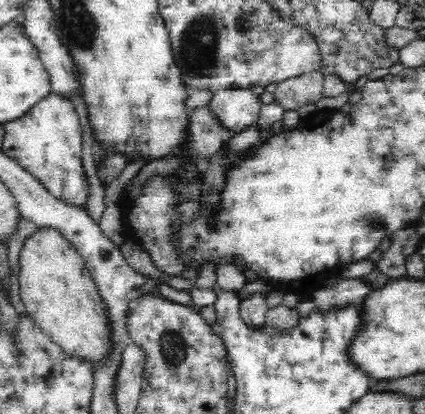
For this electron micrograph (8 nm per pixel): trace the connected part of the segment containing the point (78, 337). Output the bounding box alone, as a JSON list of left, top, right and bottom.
[19,228,116,372]

